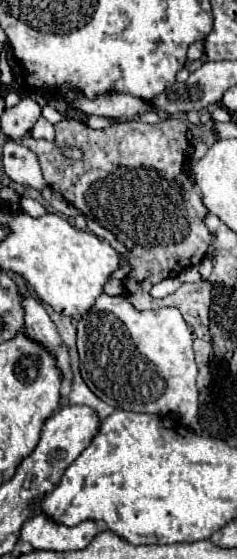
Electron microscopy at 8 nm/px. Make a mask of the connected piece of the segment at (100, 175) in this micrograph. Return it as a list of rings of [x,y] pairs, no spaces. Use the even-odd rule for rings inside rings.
[[[176,118],[158,124],[130,120],[102,130],[90,130],[82,122],[62,120],[54,130],[54,140],[24,136],[22,144],[38,156],[48,186],[56,188],[56,192],[60,192],[76,210],[102,224],[128,248],[126,254],[120,254],[120,266],[132,266],[122,280],[124,296],[138,310],[176,306],[192,332],[202,340],[210,340],[208,306],[212,286],[208,282],[200,280],[196,284],[180,286],[172,296],[162,300],[150,296],[150,288],[162,278],[178,276],[182,270],[200,264],[212,242],[210,232],[204,226],[206,206],[186,172],[190,152],[186,122]],[[64,146],[78,146],[82,158],[72,160],[62,156]],[[128,202],[134,202],[134,214],[128,212]]]

